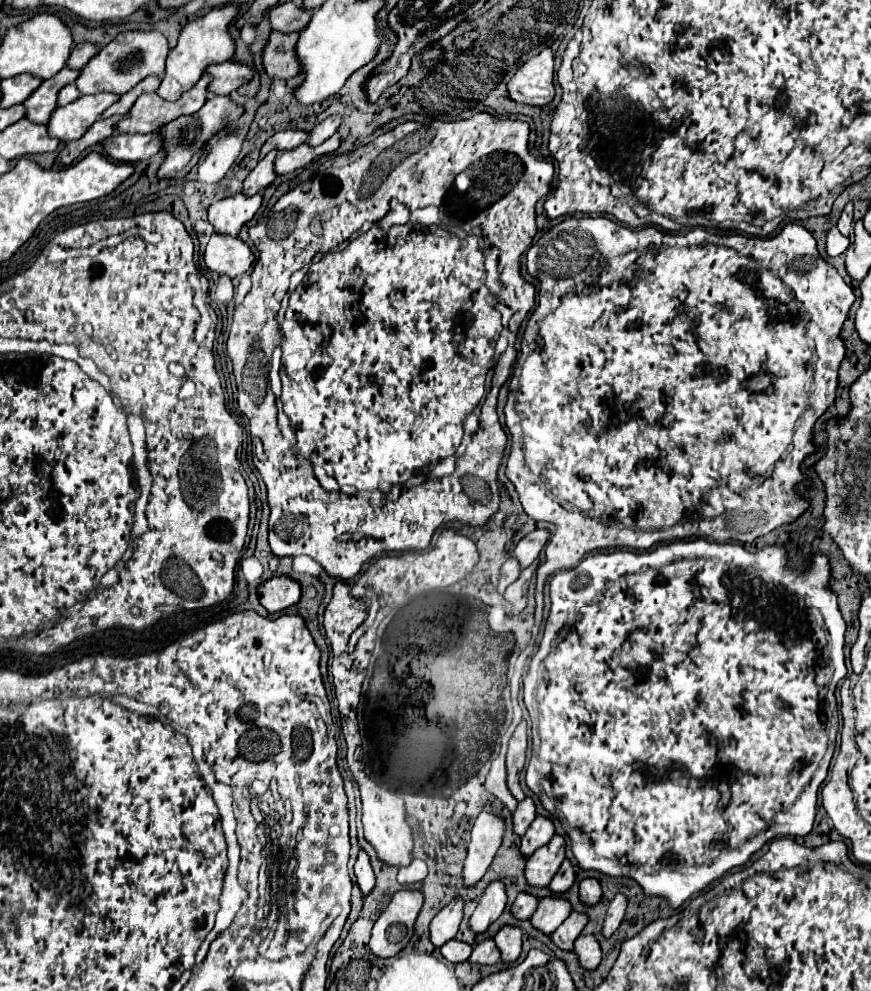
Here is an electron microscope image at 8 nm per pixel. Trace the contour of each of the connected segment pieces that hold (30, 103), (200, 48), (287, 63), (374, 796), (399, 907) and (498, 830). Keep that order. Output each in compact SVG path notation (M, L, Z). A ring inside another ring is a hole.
M64 68L60 74L56 74L50 80L44 80L22 104L26 108L26 118L34 124L46 124L52 108L56 108L56 96L58 90L68 82L74 82L78 70Z
M218 6L218 8L212 8L208 10L204 16L196 18L196 20L190 20L182 32L180 32L180 38L178 38L178 46L170 50L168 54L168 60L166 60L166 74L156 90L158 96L162 96L164 100L178 100L182 92L190 90L198 78L202 76L202 70L210 64L220 64L220 62L226 62L232 58L234 54L234 42L228 34L228 24L232 22L232 18L238 14L238 6Z
M272 32L264 50L262 50L262 64L264 70L270 78L280 78L288 80L294 78L300 68L296 68L296 54L292 48L296 48L298 34L282 34L282 32Z
M348 760L348 766L354 780L358 782L360 788L360 796L362 796L362 824L364 824L364 838L374 846L374 850L378 852L378 858L384 860L390 866L406 866L412 860L412 832L410 826L406 824L406 816L404 816L404 800L380 786L378 782L374 782L372 778L365 772L365 765L361 761Z
M400 890L392 896L388 908L380 914L372 928L370 950L378 958L398 954L414 934L414 922L422 908L420 890Z
M482 812L476 818L462 872L466 886L476 884L486 874L498 848L502 846L504 830L506 830L506 818L502 818L500 814Z

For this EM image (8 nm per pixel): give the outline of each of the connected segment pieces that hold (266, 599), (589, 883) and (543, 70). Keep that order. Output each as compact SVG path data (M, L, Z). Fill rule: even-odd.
M274 576L260 584L260 604L268 612L282 612L300 600L300 584L288 576Z
M586 878L580 882L580 900L586 904L598 904L602 898L602 888L596 878Z
M544 48L532 56L508 82L508 94L516 102L546 106L552 102L554 88L554 52Z

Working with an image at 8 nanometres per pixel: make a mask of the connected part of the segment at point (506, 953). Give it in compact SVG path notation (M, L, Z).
M504 926L496 936L496 946L502 952L504 962L514 962L522 950L522 928L518 926Z

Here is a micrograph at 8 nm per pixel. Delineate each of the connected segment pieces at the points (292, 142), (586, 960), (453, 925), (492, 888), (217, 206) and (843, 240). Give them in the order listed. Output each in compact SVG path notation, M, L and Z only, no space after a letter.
M286 130L286 132L278 132L272 138L266 140L266 144L260 150L260 156L264 156L270 150L294 150L296 146L304 144L308 140L308 132L294 132L294 130Z
M594 934L578 936L578 940L574 942L574 952L578 954L580 964L588 970L594 970L602 960L602 948L600 948L600 942L596 940Z
M454 898L452 904L446 904L430 924L430 940L434 946L442 946L444 942L452 940L458 932L458 926L464 916L464 900Z
M502 880L490 882L470 918L470 928L474 932L484 932L504 912L506 902L508 902L506 884Z
M236 194L236 196L214 202L208 208L208 220L214 226L214 232L238 236L240 228L248 220L252 220L260 204L262 204L262 194L254 194L250 198L246 198L244 194Z
M834 226L830 232L828 232L828 244L826 244L826 252L828 256L840 256L848 250L850 246L850 240L846 236L840 234L840 230Z

